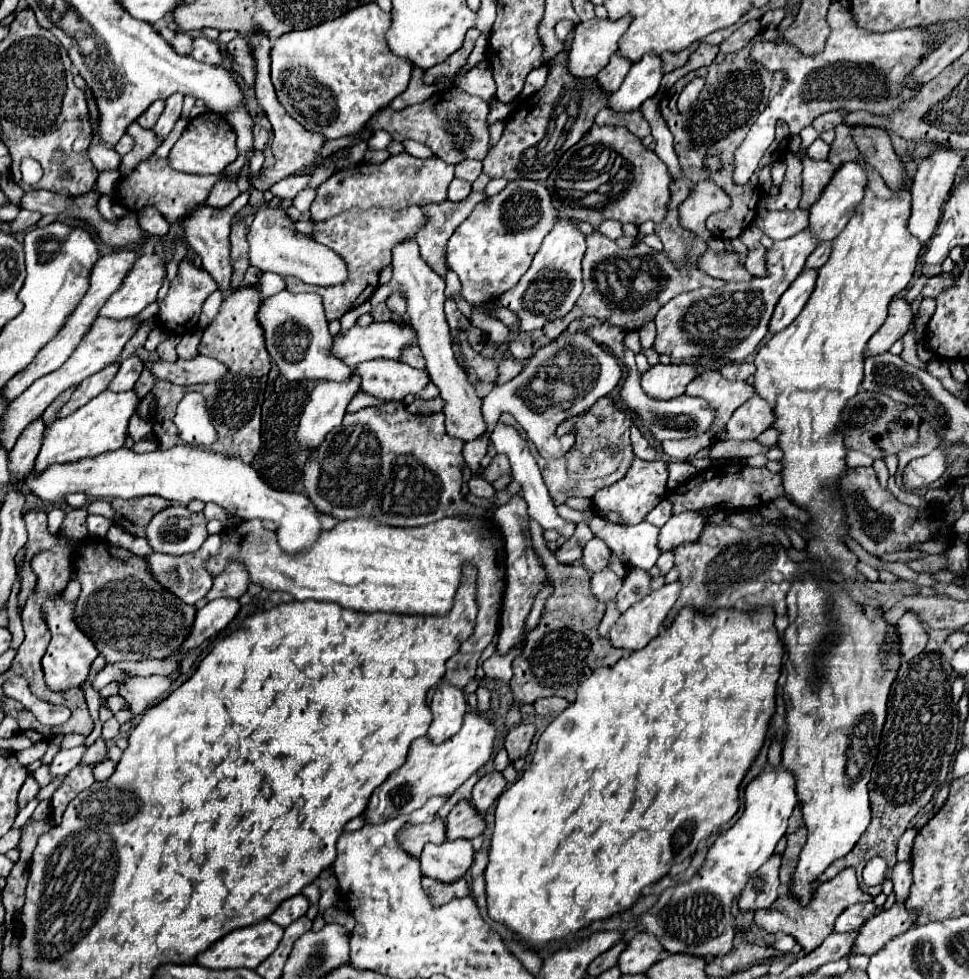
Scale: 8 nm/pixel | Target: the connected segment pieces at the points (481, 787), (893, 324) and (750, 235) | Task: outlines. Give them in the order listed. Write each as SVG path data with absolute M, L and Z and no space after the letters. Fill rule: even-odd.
M490 772L490 774L482 776L472 790L474 808L480 814L484 814L498 800L498 796L504 792L504 788L506 788L506 780L500 772Z
M894 298L888 306L888 318L880 326L880 330L870 338L866 346L866 356L870 354L884 354L890 350L890 346L900 340L910 328L912 328L912 310L906 300Z
M750 226L750 228L748 228L740 238L742 238L742 242L750 248L750 246L754 246L754 244L760 242L760 236L762 236L762 230L756 228L756 226Z

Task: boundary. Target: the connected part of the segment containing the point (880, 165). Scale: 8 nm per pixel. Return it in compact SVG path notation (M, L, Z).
M854 126L852 138L860 150L860 156L882 174L886 184L892 186L894 190L900 188L902 186L902 164L900 164L898 154L894 152L890 134L880 128L872 128L872 126Z

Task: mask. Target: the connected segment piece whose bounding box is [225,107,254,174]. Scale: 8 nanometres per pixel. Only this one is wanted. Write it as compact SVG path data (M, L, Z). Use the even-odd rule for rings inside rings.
M239 107L227 113L225 119L236 132L238 150L240 150L236 162L226 168L228 174L234 174L234 172L242 170L246 166L246 162L248 162L248 152L252 150L252 141L254 146L252 133L254 122L245 107Z

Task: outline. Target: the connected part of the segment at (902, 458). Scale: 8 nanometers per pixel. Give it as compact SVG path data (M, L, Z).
M926 422L920 424L920 430L918 430L918 432L920 432L918 442L916 442L914 446L908 446L906 450L902 450L902 452L898 454L898 476L902 476L902 470L904 470L904 466L906 466L910 460L920 458L920 456L926 456L926 454L930 454L934 448L938 448L938 442L940 442L940 440L936 440L938 434L934 434L934 430L930 430L930 426Z

